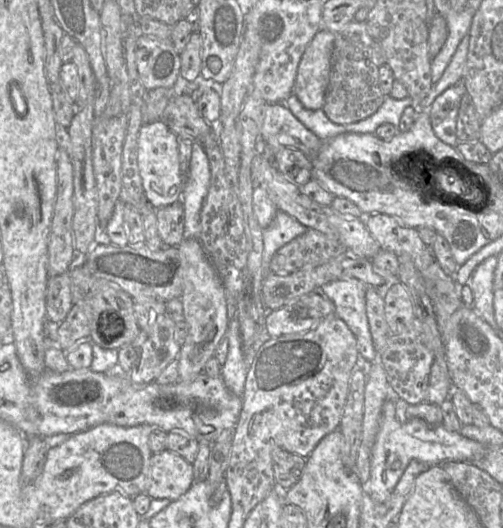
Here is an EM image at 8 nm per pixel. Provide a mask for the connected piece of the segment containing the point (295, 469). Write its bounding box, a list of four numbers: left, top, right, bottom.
[271,447,306,491]

